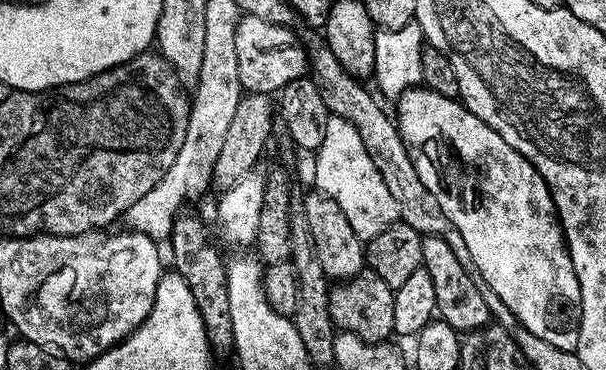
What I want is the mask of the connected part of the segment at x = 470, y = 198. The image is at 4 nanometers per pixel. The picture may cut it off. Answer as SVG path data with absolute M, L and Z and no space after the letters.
M420 86L411 88L398 97L397 125L405 150L416 167L417 176L430 194L437 198L441 210L450 217L451 224L461 232L475 263L474 271L497 294L516 316L520 325L537 338L557 346L560 350L575 352L579 347L581 322L581 286L573 270L563 234L545 178L527 159L497 134L477 114L473 114L458 99L442 97L433 90Z

